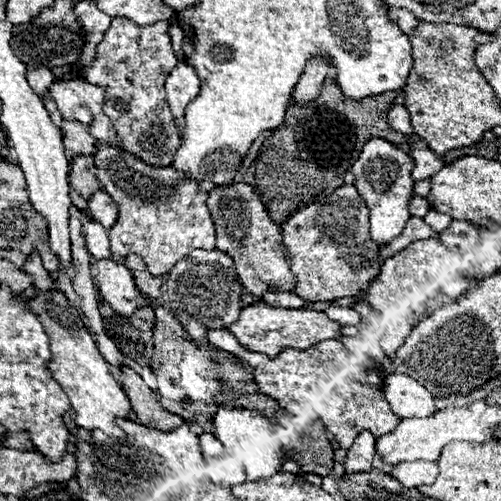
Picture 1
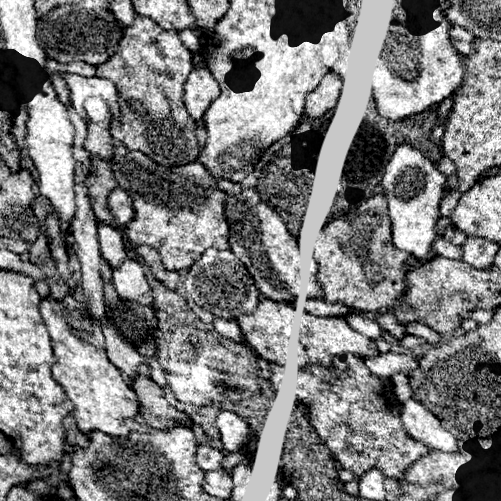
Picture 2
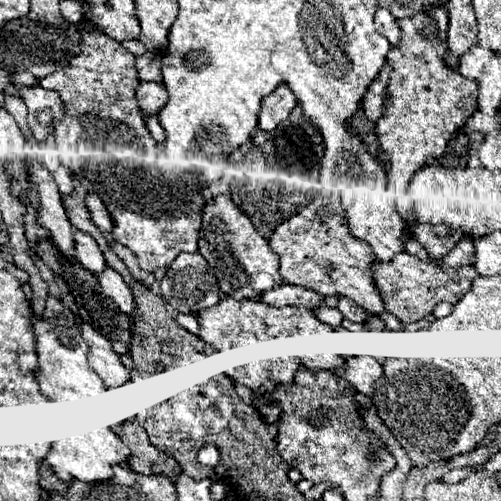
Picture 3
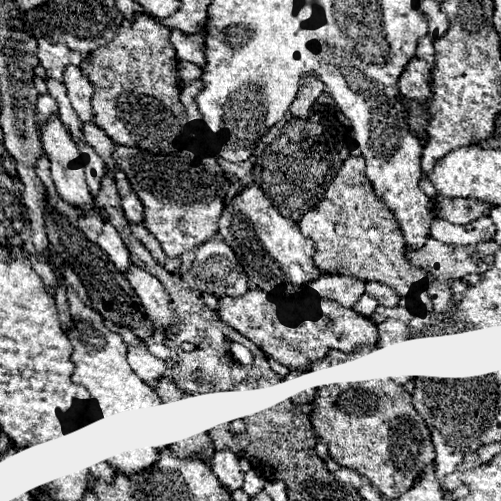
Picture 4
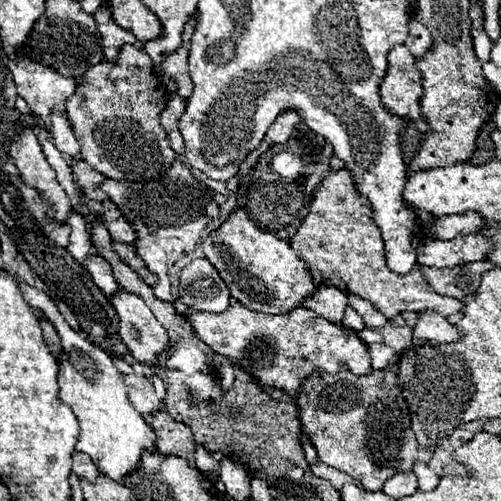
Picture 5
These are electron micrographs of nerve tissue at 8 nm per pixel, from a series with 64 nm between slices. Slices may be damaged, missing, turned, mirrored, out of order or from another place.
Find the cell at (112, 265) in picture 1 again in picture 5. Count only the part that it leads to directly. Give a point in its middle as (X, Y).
(140, 331)

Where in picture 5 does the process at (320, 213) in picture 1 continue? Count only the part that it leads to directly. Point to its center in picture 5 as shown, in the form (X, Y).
(344, 248)

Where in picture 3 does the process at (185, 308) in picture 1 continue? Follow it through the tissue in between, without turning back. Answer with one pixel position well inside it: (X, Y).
(188, 284)

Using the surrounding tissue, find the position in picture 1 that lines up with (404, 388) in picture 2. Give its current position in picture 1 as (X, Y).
(393, 361)

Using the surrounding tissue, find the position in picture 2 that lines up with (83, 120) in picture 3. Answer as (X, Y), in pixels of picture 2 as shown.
(134, 112)

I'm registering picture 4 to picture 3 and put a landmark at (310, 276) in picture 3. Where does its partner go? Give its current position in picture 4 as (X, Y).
(339, 266)

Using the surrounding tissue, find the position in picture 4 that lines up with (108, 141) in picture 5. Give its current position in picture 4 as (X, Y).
(127, 115)

